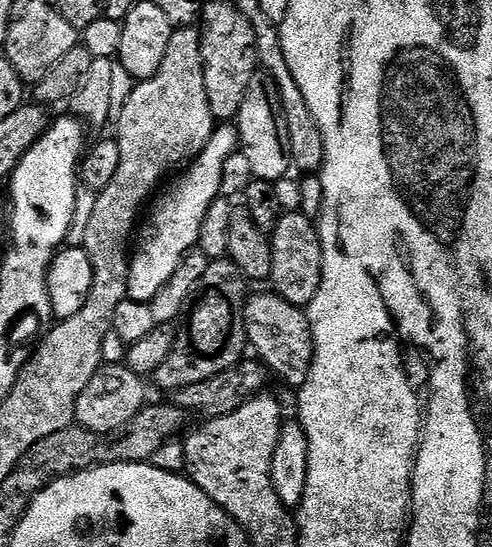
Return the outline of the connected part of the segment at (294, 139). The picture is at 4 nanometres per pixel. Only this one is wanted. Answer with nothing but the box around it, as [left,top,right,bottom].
[254,20,323,175]

